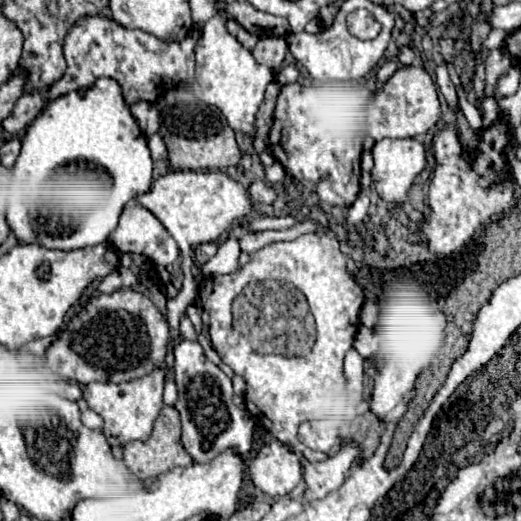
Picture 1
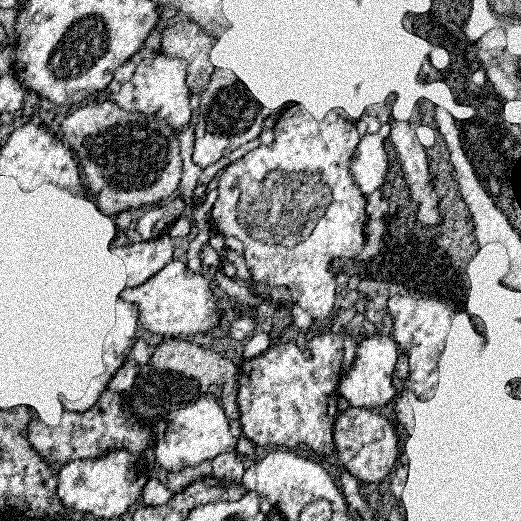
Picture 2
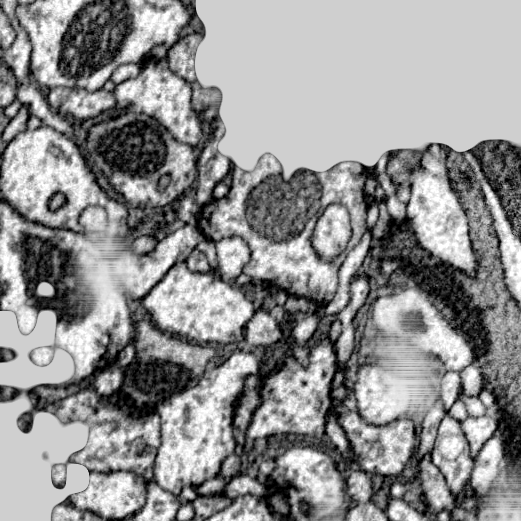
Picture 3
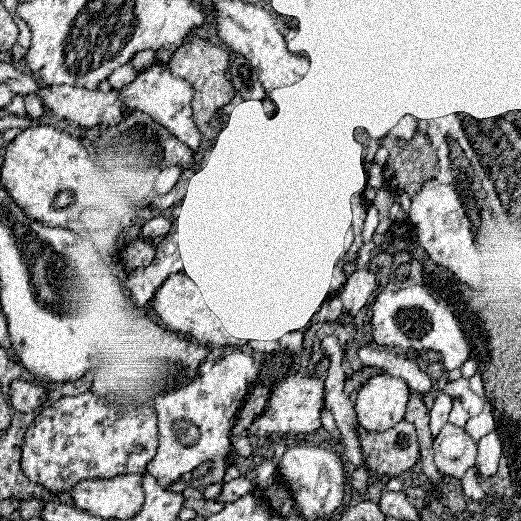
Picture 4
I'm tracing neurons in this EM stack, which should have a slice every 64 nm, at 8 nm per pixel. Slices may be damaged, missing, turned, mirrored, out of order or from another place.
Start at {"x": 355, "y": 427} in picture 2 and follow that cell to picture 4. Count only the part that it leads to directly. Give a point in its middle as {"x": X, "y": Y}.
{"x": 388, "y": 454}

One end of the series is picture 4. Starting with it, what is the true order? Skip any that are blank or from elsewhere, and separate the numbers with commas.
4, 3, 1, 2

